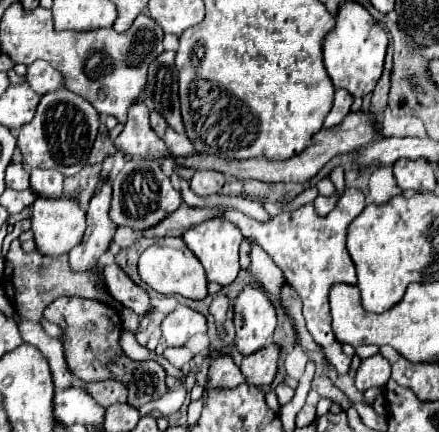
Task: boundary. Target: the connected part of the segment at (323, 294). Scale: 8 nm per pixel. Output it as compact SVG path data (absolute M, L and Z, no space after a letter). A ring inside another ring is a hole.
M345 189L345 195L339 199L337 207L325 217L315 215L315 209L311 203L297 211L279 213L277 217L273 217L267 223L259 223L241 211L229 211L223 215L241 229L245 239L251 239L253 243L257 243L273 259L273 263L283 271L287 283L301 295L307 331L311 333L315 343L321 347L325 361L339 375L349 373L351 357L347 357L341 351L341 343L335 339L335 333L331 329L329 291L331 291L331 285L335 285L335 283L357 285L355 265L345 249L345 237L347 237L347 229L349 229L351 221L363 209L365 209L365 195L359 189Z

